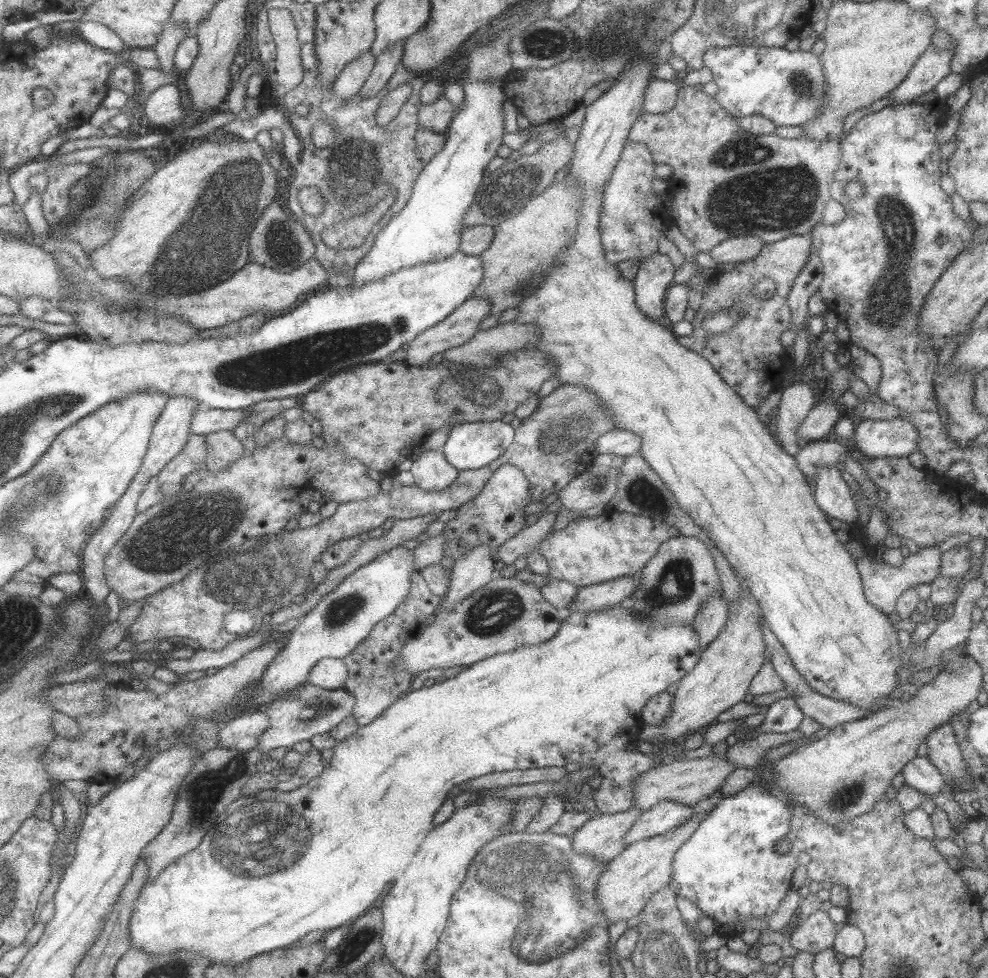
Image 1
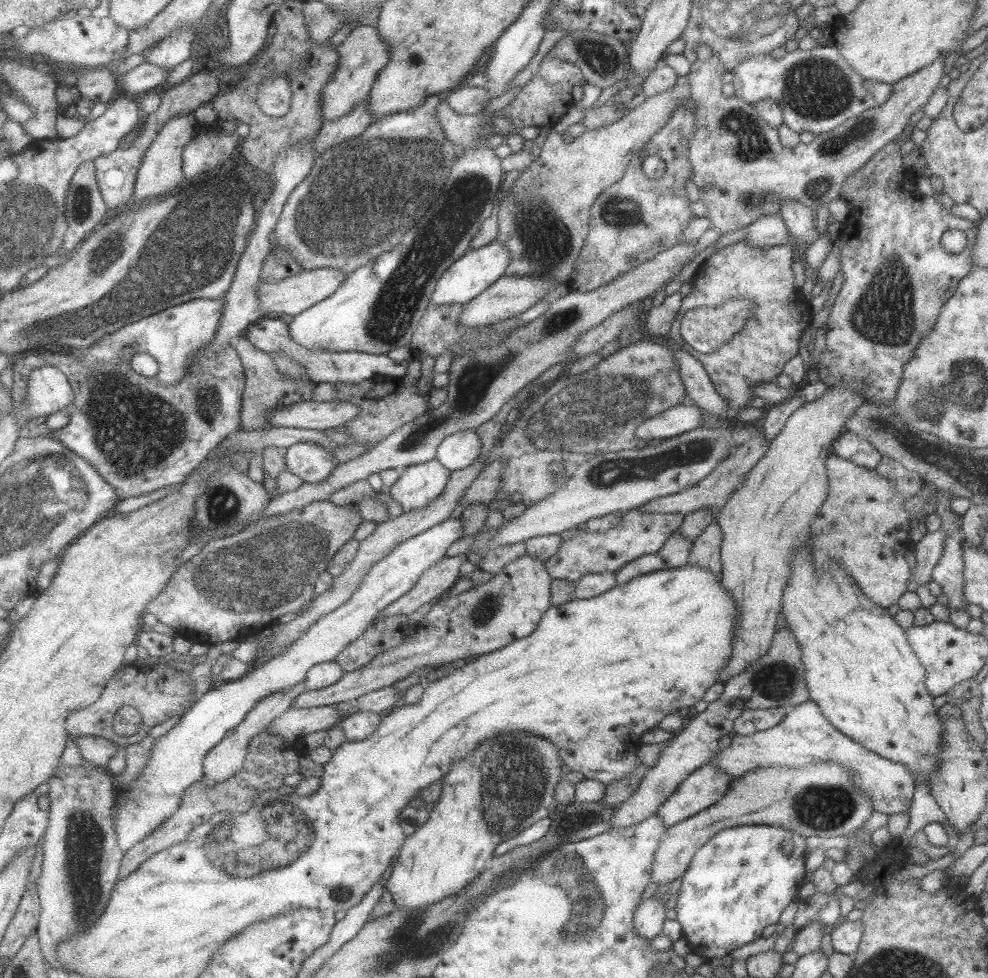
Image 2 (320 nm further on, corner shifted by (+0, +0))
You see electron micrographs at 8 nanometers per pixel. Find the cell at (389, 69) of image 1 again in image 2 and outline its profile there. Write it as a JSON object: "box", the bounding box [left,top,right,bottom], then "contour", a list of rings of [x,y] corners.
{"box":[314,98,375,159],"contour":[[[366,98],[351,114],[339,120],[325,120],[322,131],[314,140],[314,156],[318,159],[330,148],[361,136],[375,121],[374,118],[368,109],[368,98]]]}

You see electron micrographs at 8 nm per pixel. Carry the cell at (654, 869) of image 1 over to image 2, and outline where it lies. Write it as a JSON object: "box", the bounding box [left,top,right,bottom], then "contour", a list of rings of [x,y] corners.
{"box":[649,762,872,886],"contour":[[[816,762],[803,768],[755,768],[733,778],[719,802],[667,827],[666,835],[654,852],[649,884],[661,886],[677,879],[685,873],[697,850],[724,828],[745,824],[771,825],[803,837],[820,836],[824,839],[852,833],[872,811],[870,800],[854,785],[844,766]]]}

